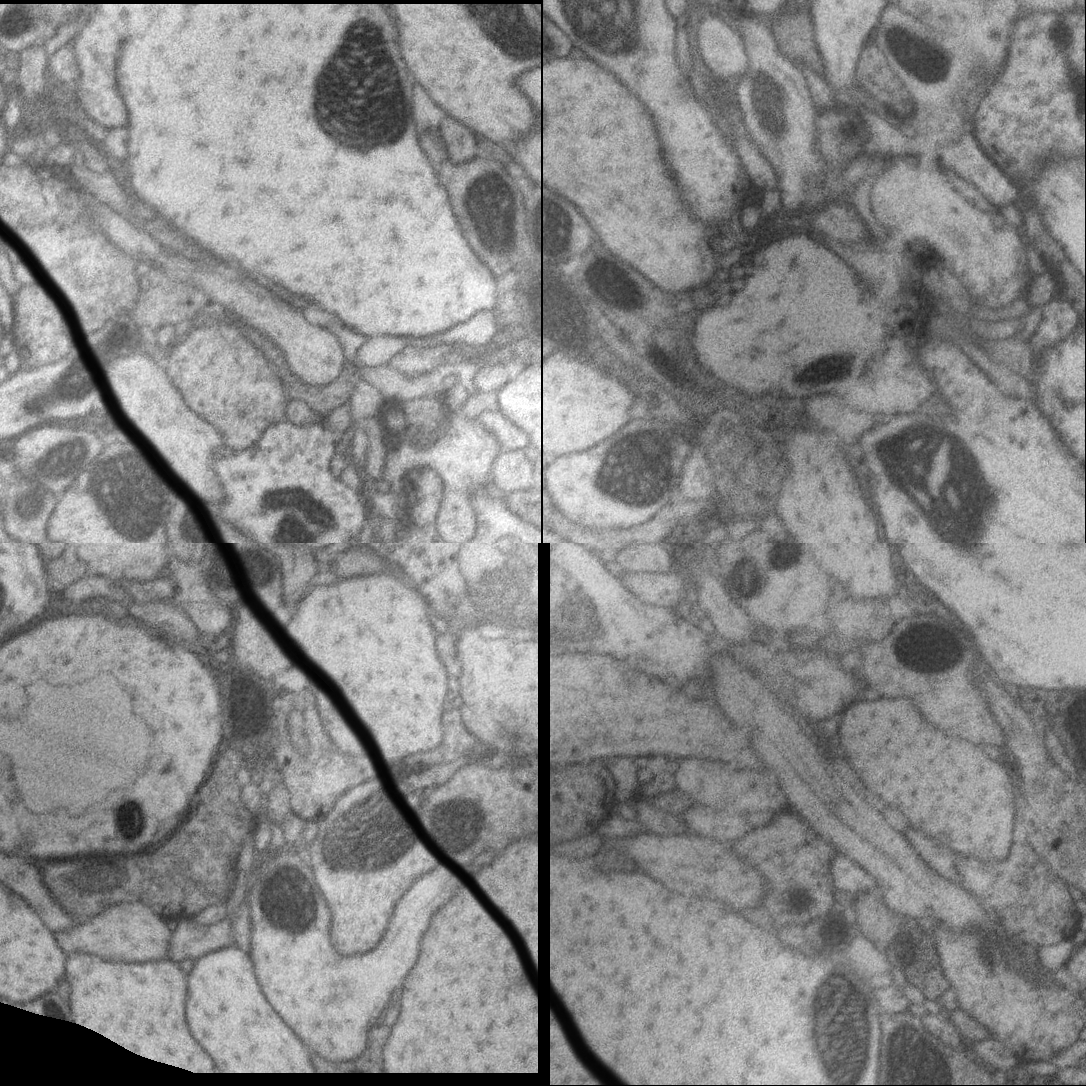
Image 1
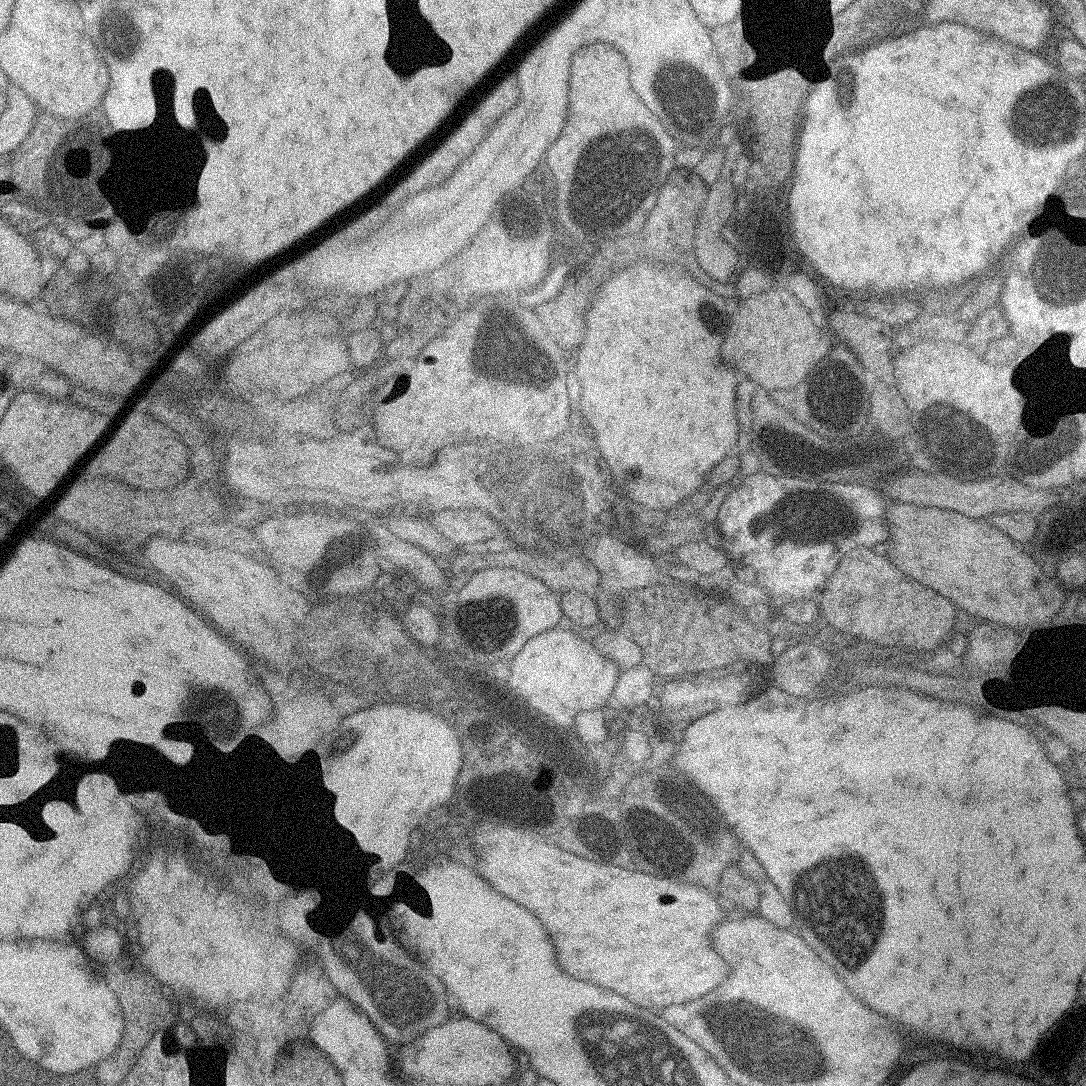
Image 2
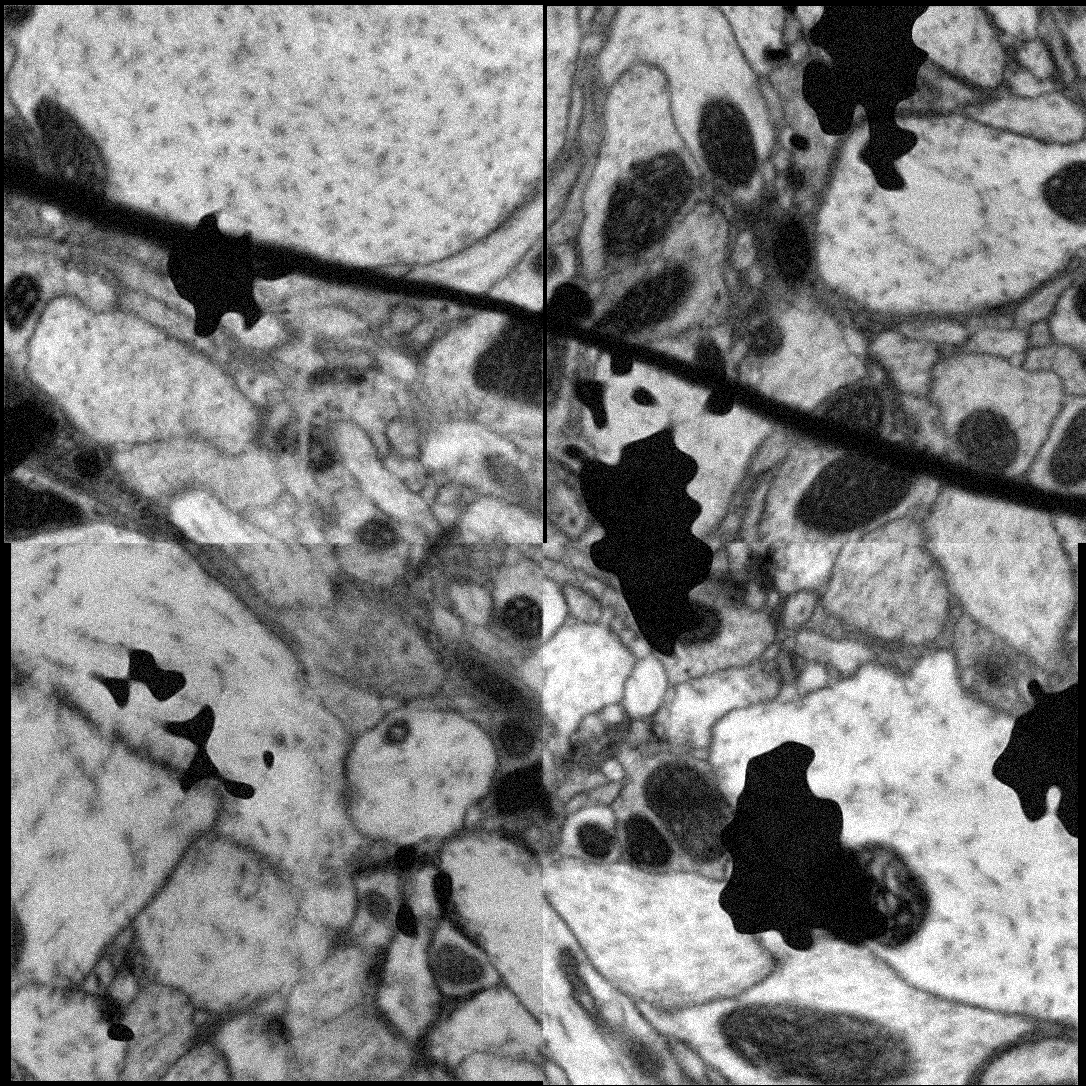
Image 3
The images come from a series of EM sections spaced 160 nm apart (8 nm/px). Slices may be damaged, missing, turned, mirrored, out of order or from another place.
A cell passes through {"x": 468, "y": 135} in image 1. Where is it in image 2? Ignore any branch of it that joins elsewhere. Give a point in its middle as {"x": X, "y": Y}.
{"x": 747, "y": 894}

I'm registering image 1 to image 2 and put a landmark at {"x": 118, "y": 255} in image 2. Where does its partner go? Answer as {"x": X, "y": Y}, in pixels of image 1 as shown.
{"x": 877, "y": 990}

